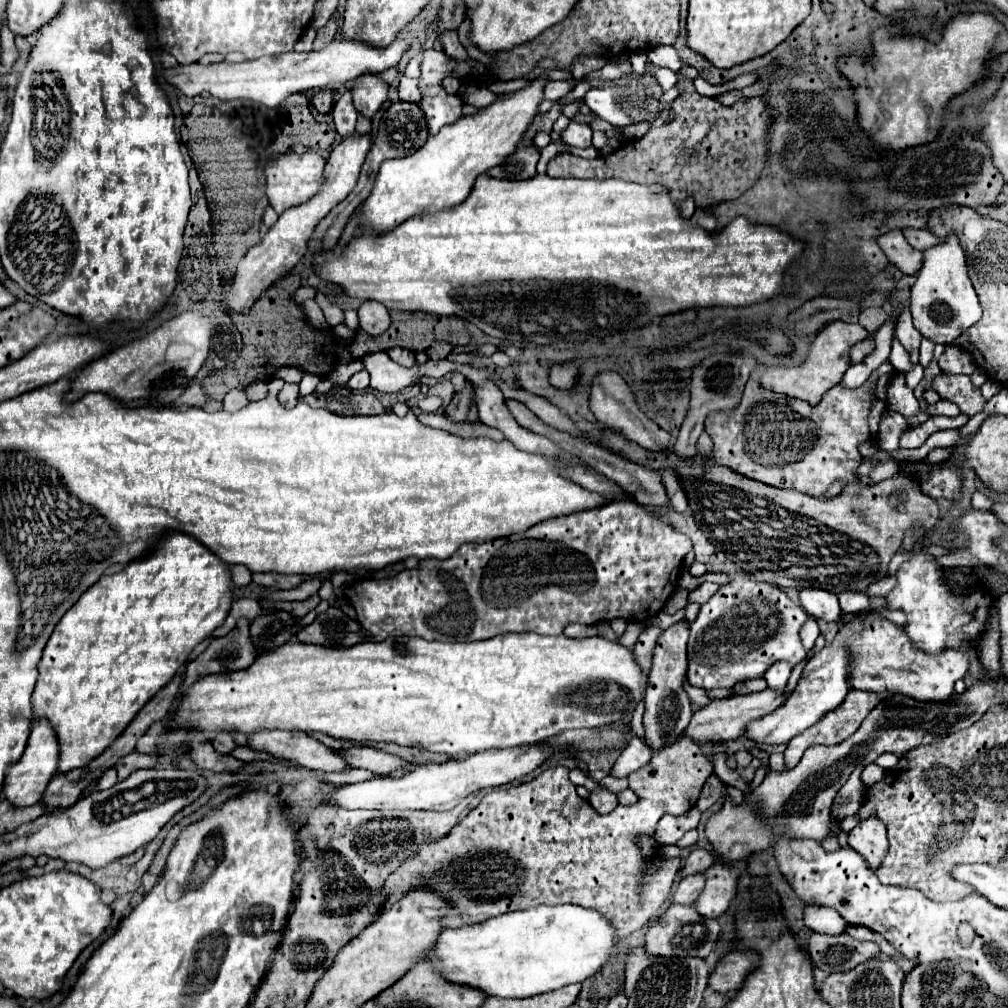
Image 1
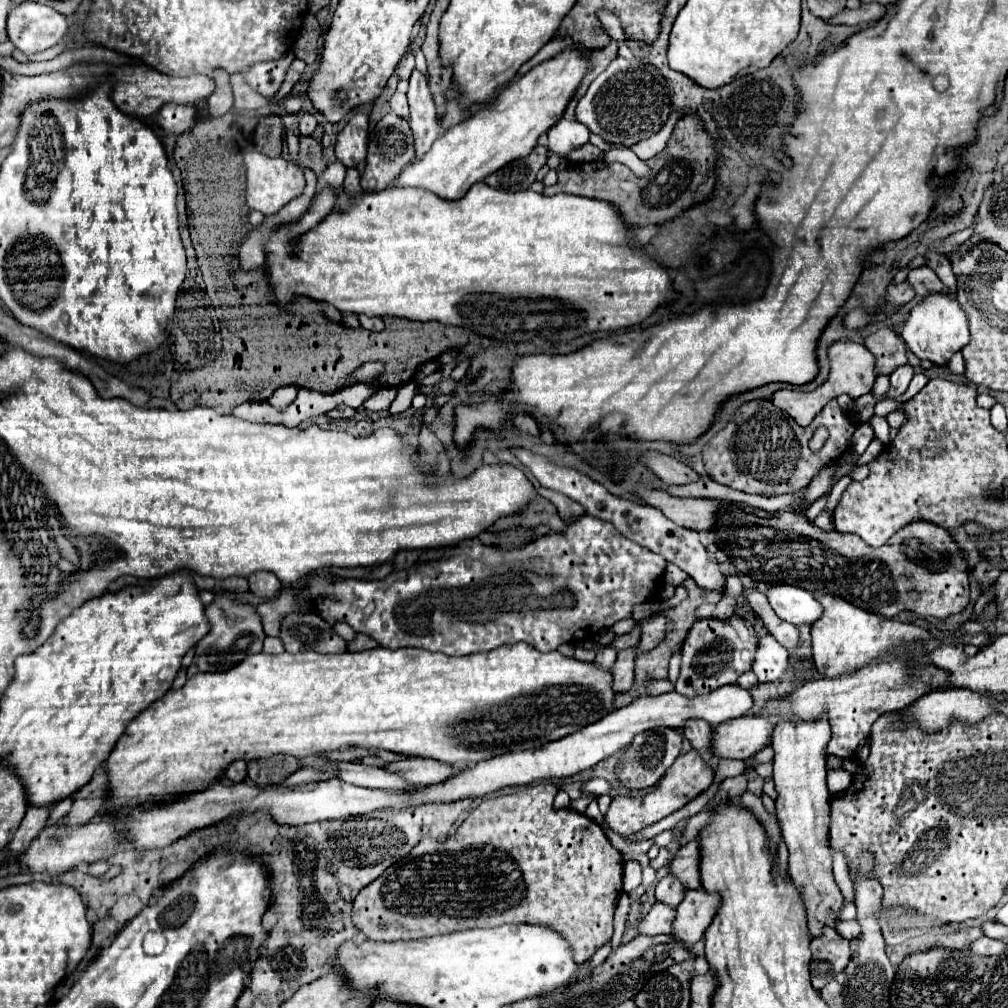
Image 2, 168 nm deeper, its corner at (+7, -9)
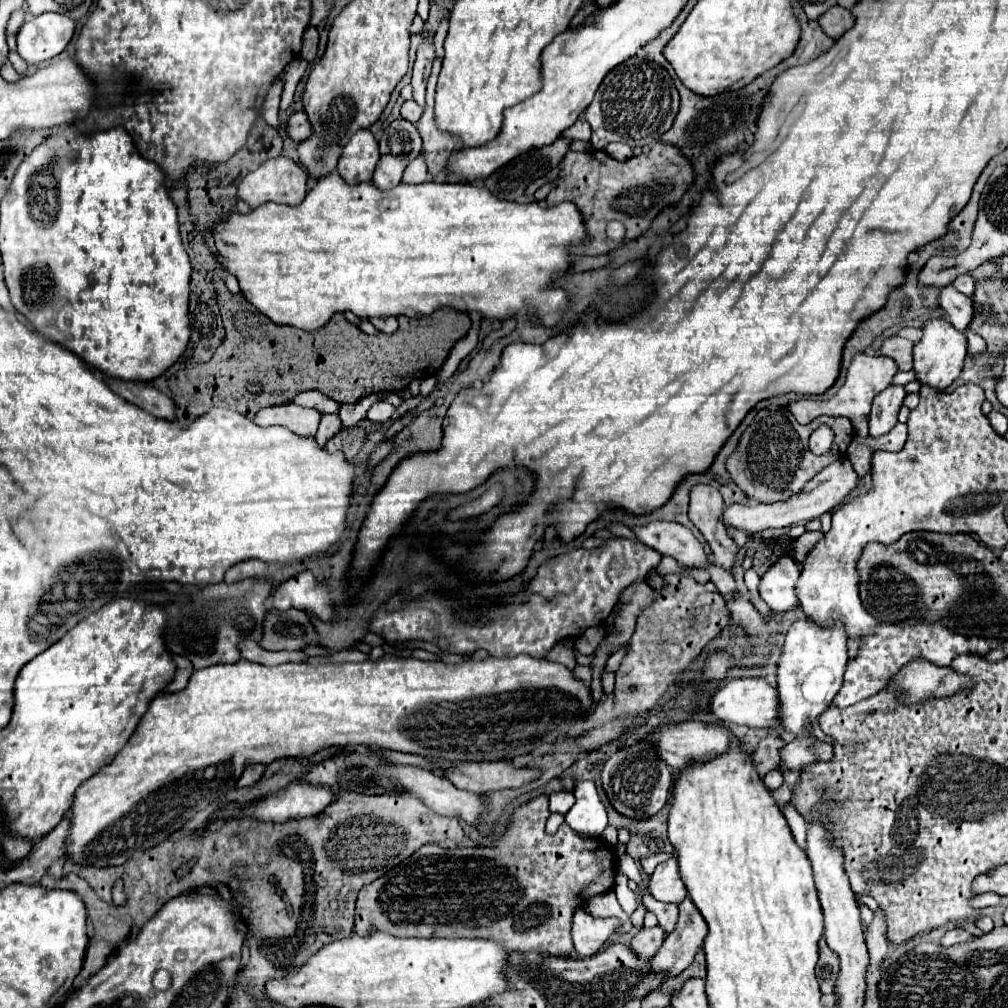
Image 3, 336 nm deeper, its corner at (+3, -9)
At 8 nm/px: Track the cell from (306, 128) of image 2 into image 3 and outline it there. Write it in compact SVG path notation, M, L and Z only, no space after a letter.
M297 111L289 117L289 127L287 127L287 133L293 141L305 141L311 133L313 133L313 127L305 115L305 111Z

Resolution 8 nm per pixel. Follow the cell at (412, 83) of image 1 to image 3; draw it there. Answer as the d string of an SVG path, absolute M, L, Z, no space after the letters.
M407 99L407 101L403 103L403 107L401 107L401 117L407 119L407 121L411 121L413 125L421 119L421 113L423 113L423 109L421 109L413 99Z

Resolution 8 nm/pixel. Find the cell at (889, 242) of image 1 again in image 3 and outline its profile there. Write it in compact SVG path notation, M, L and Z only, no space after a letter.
M953 285L941 287L941 293L939 293L939 307L945 309L949 321L951 321L959 331L965 331L967 325L971 323L973 301L971 301L971 297L961 295Z

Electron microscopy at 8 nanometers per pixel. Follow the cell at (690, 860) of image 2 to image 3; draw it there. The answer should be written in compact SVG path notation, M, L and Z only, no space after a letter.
M675 855L655 867L647 887L657 901L665 901L665 903L681 903L681 899L687 897L687 887L681 879L679 863Z

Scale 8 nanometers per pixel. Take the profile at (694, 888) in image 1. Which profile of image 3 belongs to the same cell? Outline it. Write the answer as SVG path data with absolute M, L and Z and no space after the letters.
M655 925L655 927L643 927L631 941L631 949L641 955L641 957L653 957L661 943L665 939L665 931L661 931L661 925Z

